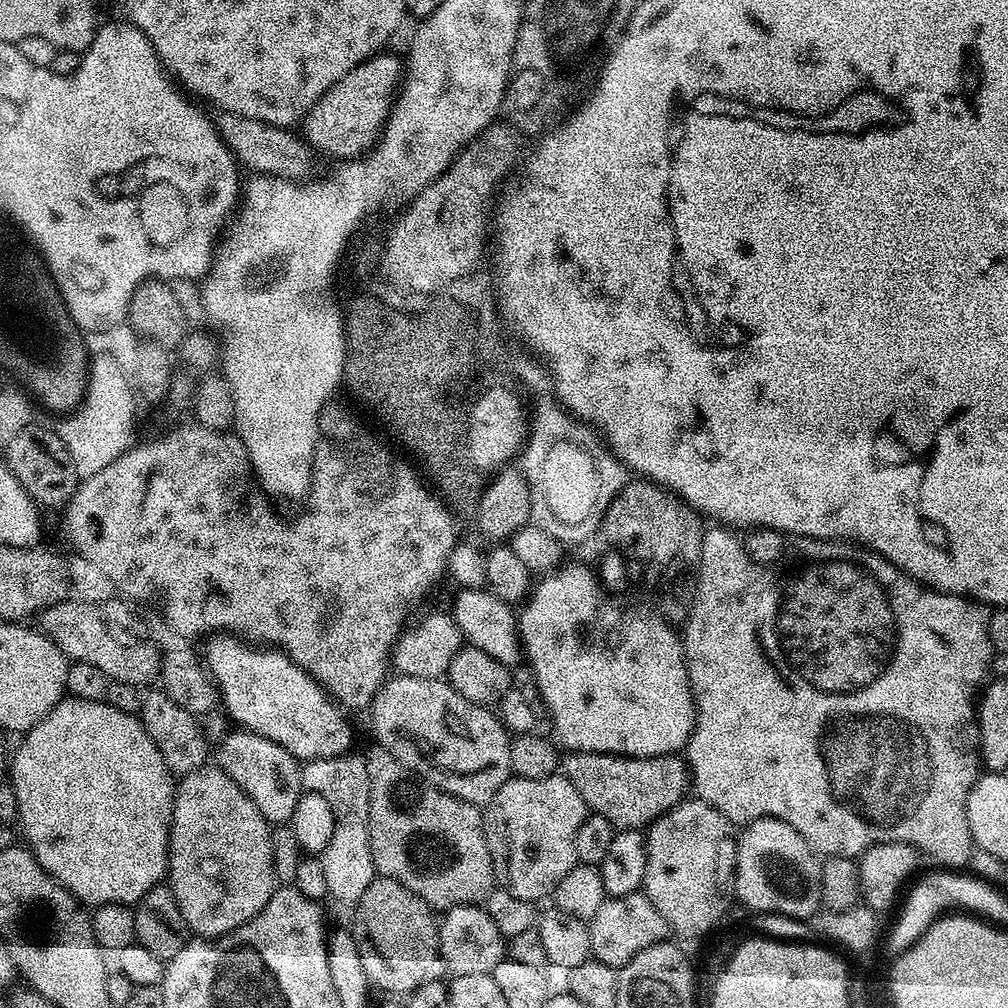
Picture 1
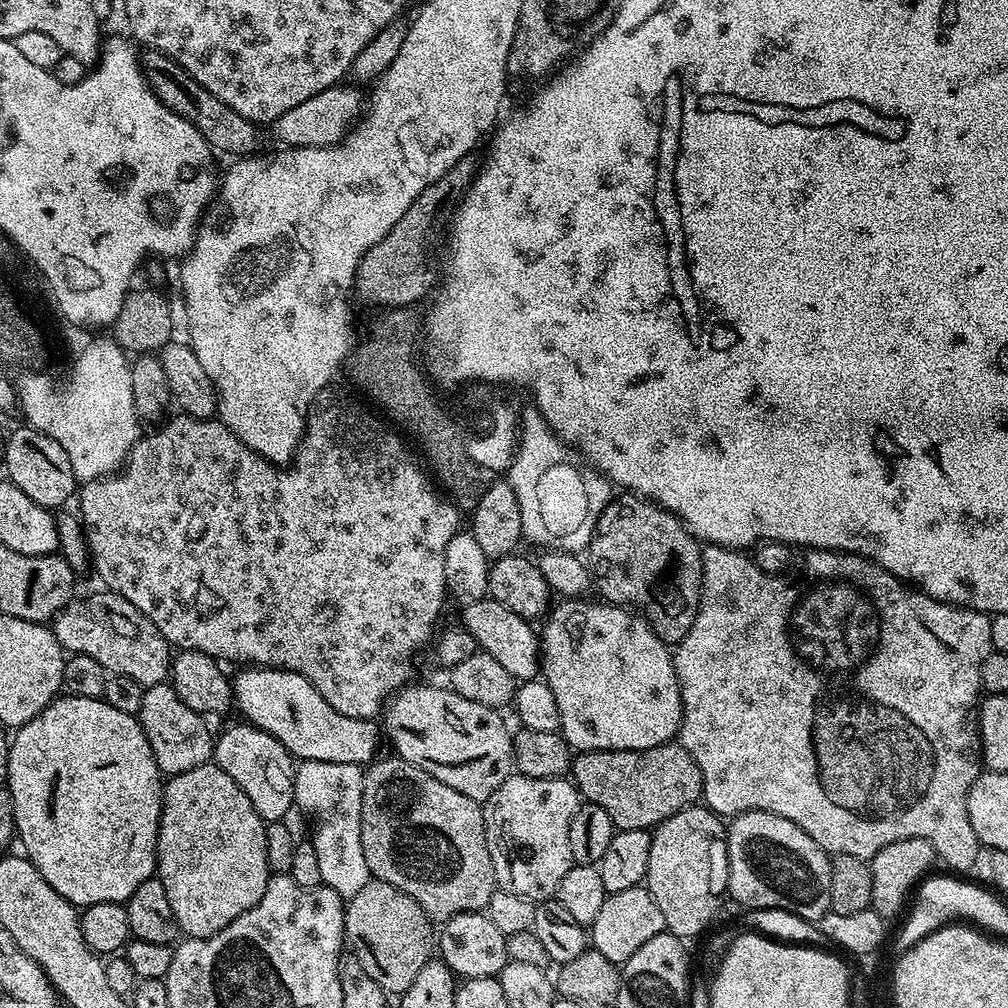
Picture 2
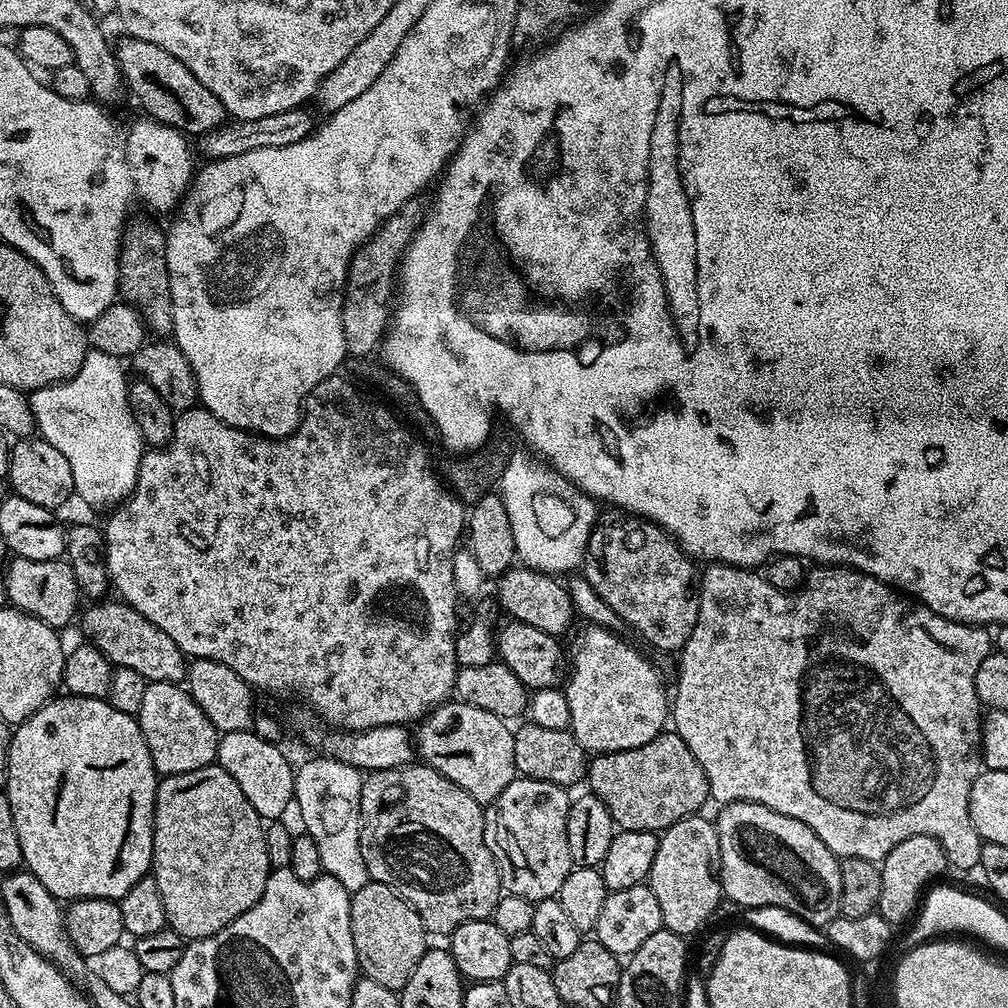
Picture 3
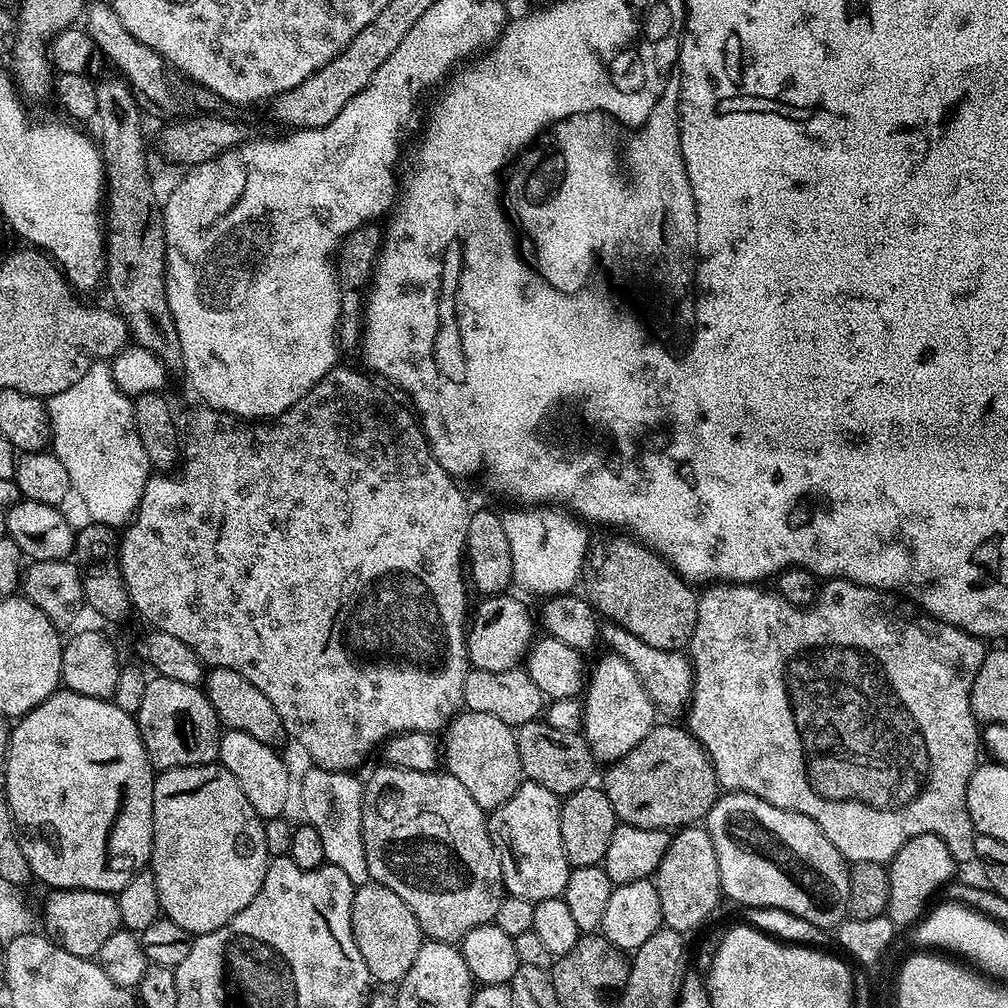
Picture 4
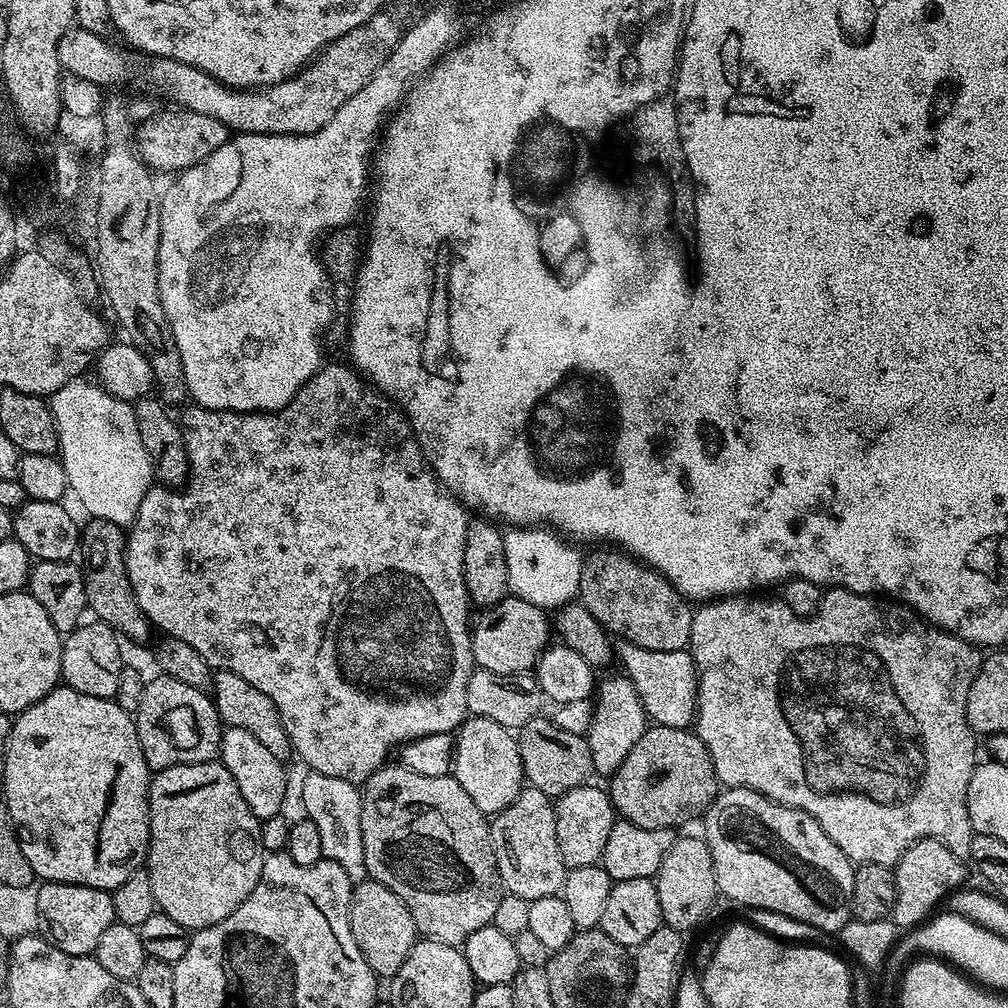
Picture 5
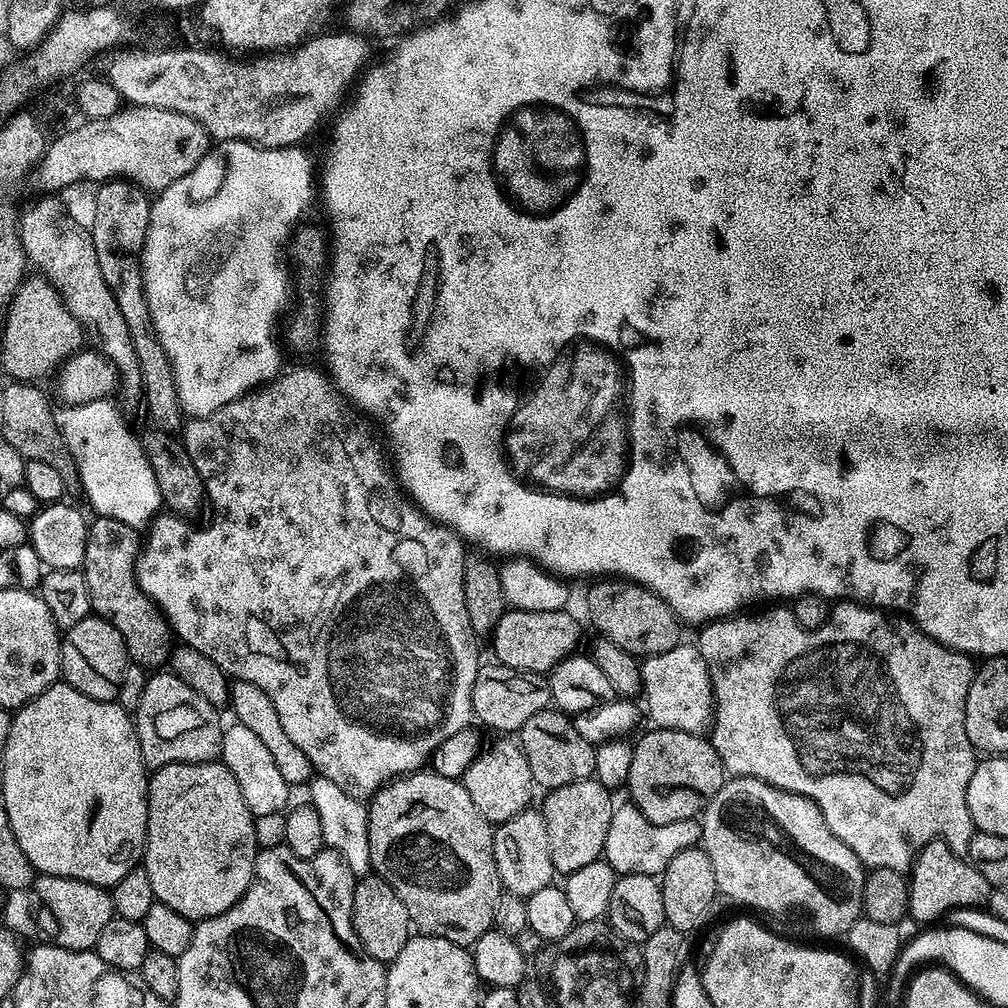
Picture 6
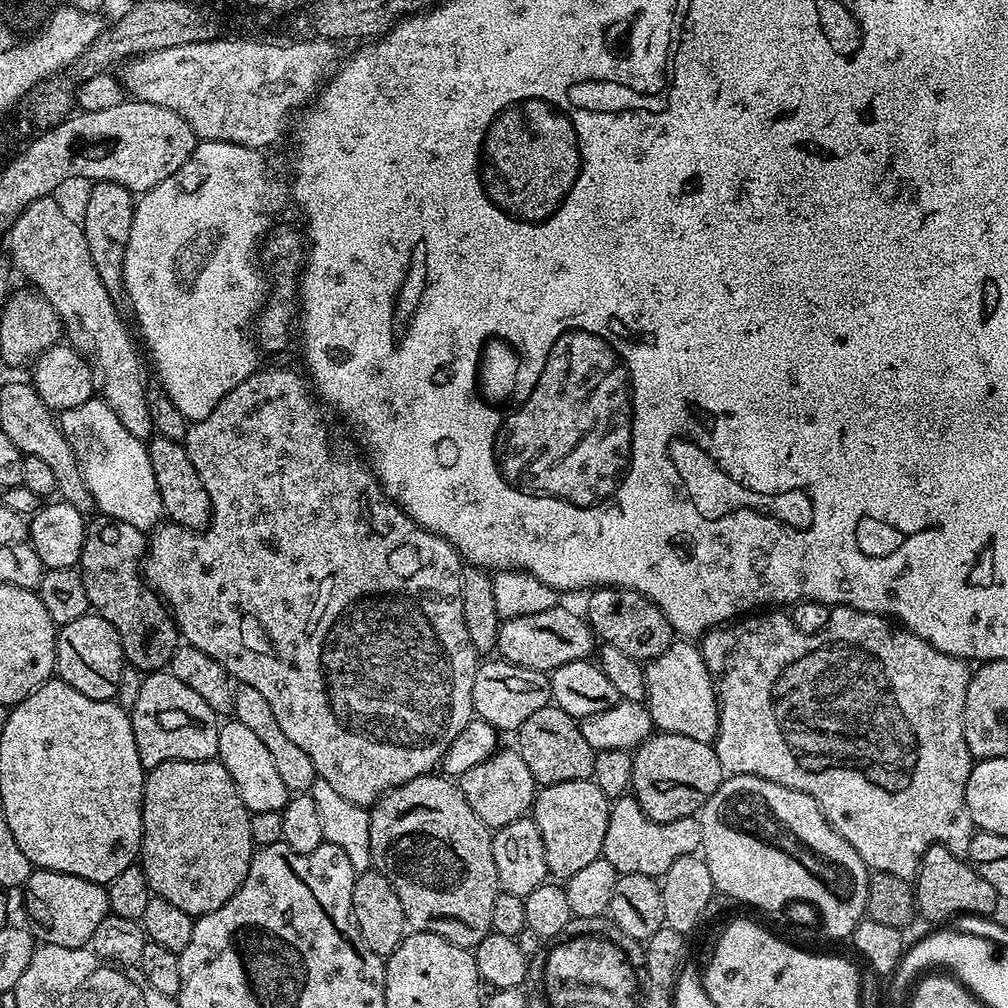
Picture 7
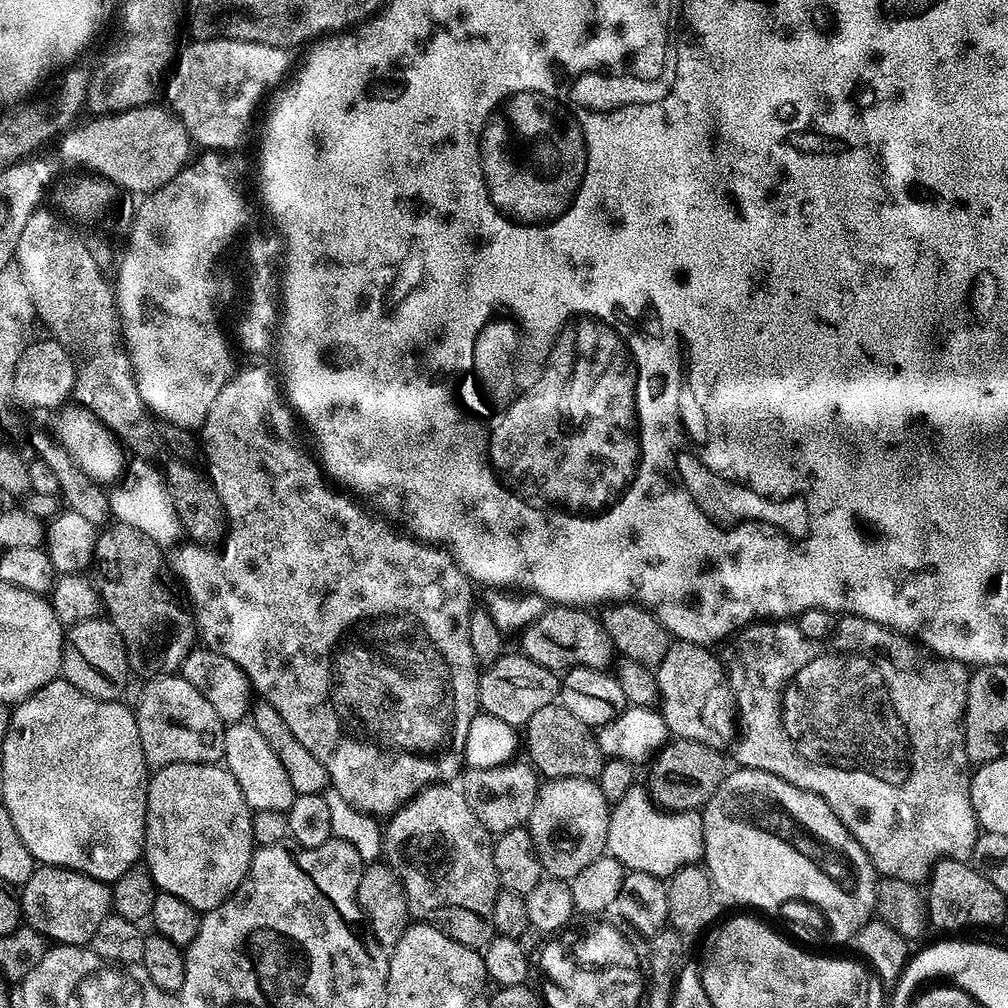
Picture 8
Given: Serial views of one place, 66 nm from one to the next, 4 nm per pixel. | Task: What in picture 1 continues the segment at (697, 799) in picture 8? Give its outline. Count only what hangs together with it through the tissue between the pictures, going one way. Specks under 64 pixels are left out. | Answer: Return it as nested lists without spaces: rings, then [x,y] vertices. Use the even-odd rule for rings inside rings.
[[[569,751],[567,755],[562,760],[562,774],[582,794],[589,809],[610,821],[616,830],[647,829],[663,812],[685,799],[690,788],[687,763],[676,754],[612,756],[609,752]]]

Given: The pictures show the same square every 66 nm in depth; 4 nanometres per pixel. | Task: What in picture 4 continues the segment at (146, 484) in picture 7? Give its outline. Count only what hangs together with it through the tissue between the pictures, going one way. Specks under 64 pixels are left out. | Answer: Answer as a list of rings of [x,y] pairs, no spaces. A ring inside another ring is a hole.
[[[93,361],[86,374],[72,383],[69,389],[62,391],[61,394],[47,397],[46,406],[52,451],[66,467],[73,493],[79,501],[84,496],[82,486],[88,484],[98,484],[98,488],[102,488],[118,478],[122,478],[122,482],[128,482],[126,486],[149,483],[148,474],[151,474],[152,467],[146,458],[142,440],[138,436],[131,397],[125,395],[114,382],[111,367],[105,361]]]

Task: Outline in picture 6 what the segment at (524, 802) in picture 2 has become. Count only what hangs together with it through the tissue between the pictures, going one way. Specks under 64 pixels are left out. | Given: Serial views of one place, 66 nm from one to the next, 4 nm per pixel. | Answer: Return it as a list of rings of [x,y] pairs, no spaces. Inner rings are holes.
[[[525,810],[514,814],[505,824],[493,831],[494,862],[498,866],[501,885],[507,891],[525,898],[538,894],[538,890],[553,887],[558,873],[550,858],[550,838],[546,835],[543,811]]]

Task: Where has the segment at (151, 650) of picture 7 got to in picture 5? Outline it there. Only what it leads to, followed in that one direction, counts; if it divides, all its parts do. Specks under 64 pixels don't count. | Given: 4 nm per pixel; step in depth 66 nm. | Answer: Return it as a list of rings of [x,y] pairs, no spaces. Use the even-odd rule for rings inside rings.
[[[89,519],[87,523],[88,525],[83,525],[80,533],[78,556],[84,570],[88,608],[96,615],[93,617],[99,623],[107,624],[125,641],[133,640],[134,643],[140,644],[148,635],[153,635],[154,629],[138,606],[128,581],[124,565],[125,529],[117,524],[96,519]]]

